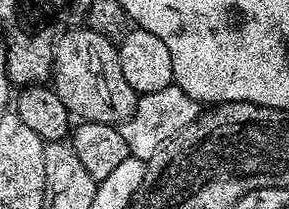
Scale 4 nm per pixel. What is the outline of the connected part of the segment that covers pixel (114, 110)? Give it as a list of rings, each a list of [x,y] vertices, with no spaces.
[[[89,27],[67,28],[55,41],[52,88],[75,118],[109,125],[121,126],[127,121],[139,99],[120,71],[117,44]]]

